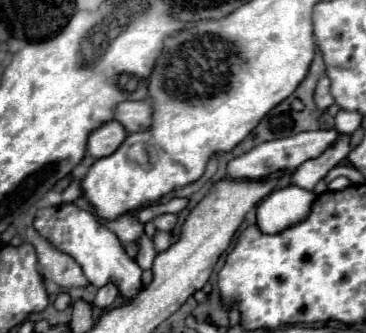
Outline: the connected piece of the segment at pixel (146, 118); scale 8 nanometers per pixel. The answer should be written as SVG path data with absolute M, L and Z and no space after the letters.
M124 101L116 107L114 119L118 119L128 133L146 131L152 125L152 105L150 101Z

